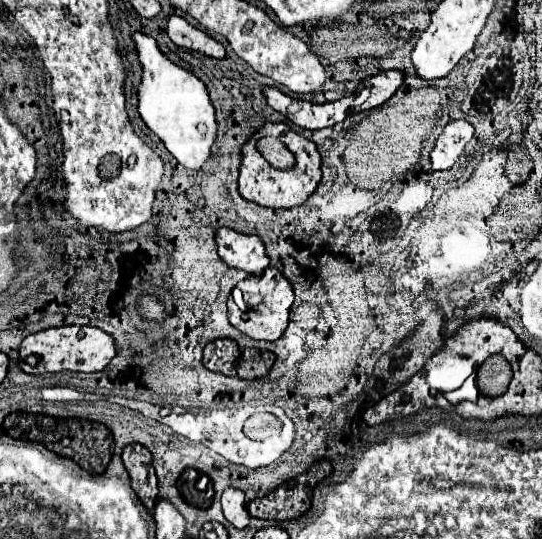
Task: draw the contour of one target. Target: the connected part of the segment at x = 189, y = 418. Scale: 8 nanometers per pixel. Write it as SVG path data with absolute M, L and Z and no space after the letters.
M127 400L123 406L153 418L161 424L167 424L173 432L179 436L185 436L193 442L205 444L209 450L221 454L233 464L241 464L250 469L267 467L276 462L279 468L279 458L281 454L289 452L289 446L295 436L295 426L287 418L287 414L271 404L265 406L243 406L243 408L225 408L225 410L201 410L201 412L185 412L185 414L167 414L161 416L161 408L149 402L137 402L137 400Z

